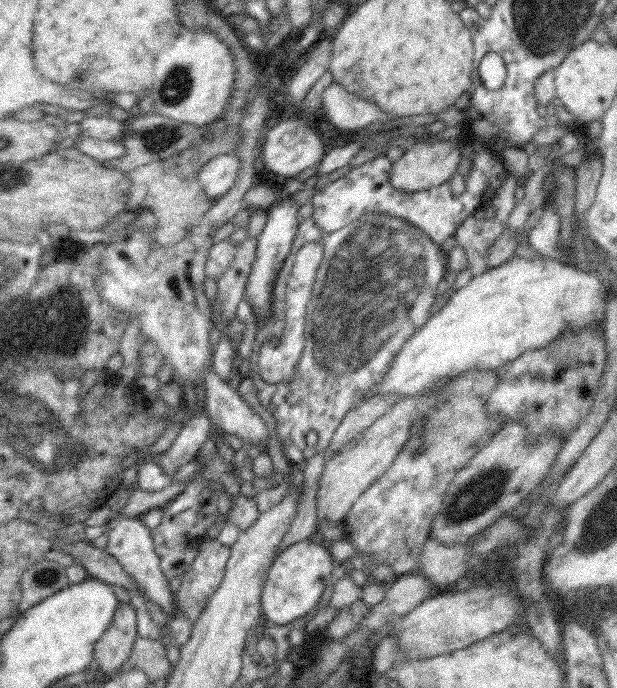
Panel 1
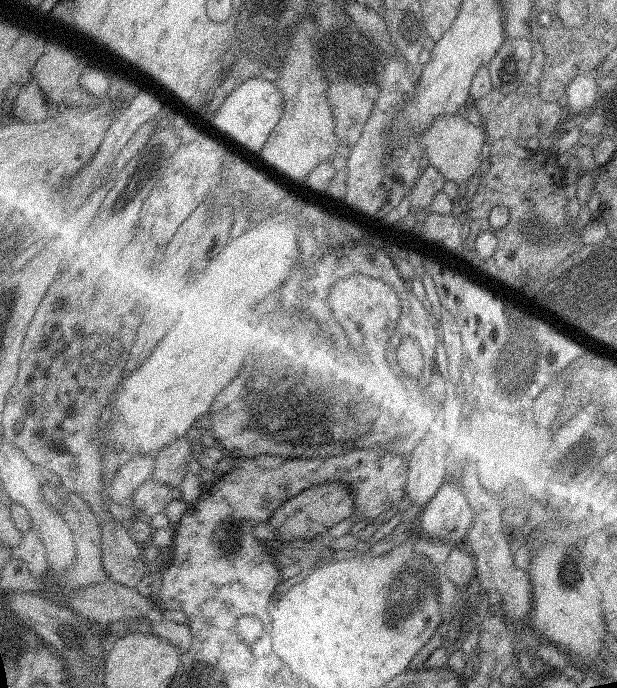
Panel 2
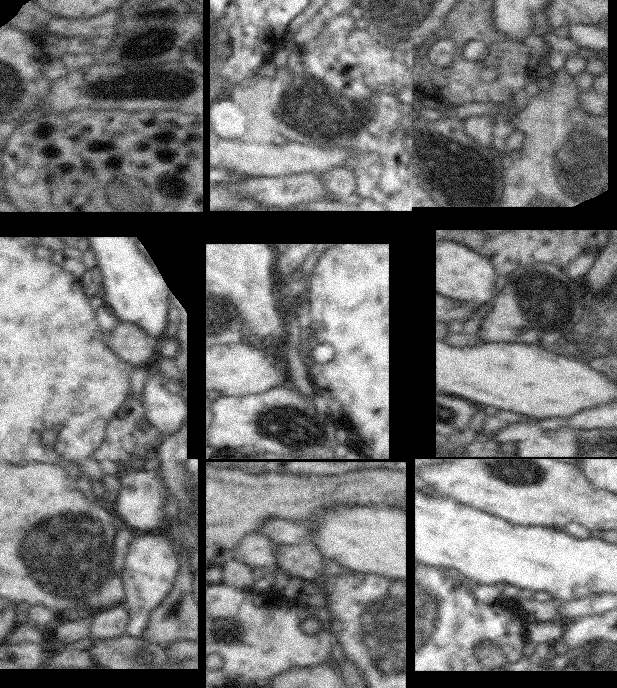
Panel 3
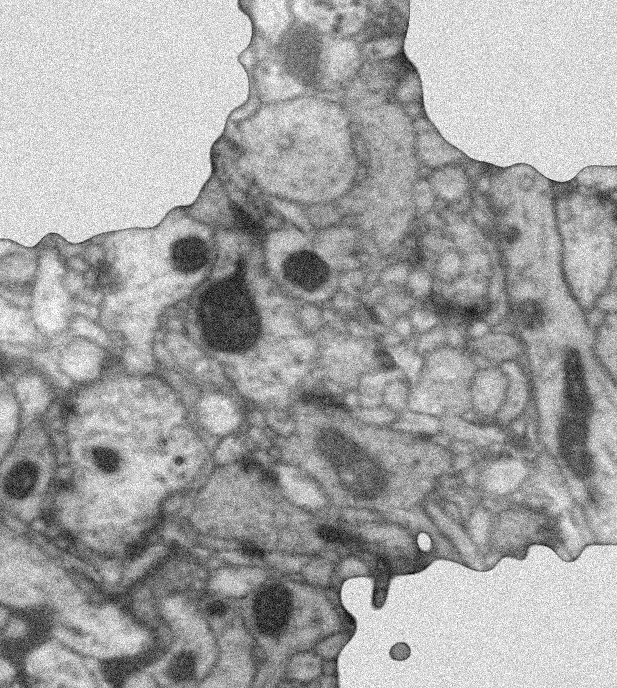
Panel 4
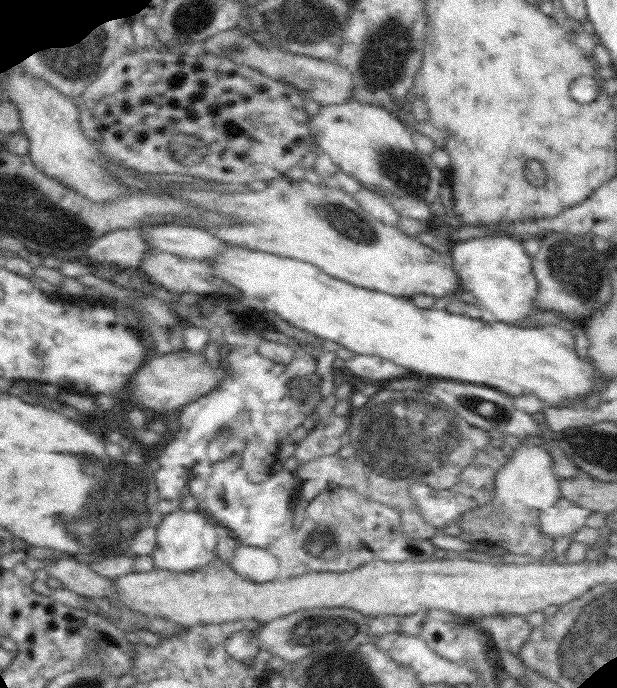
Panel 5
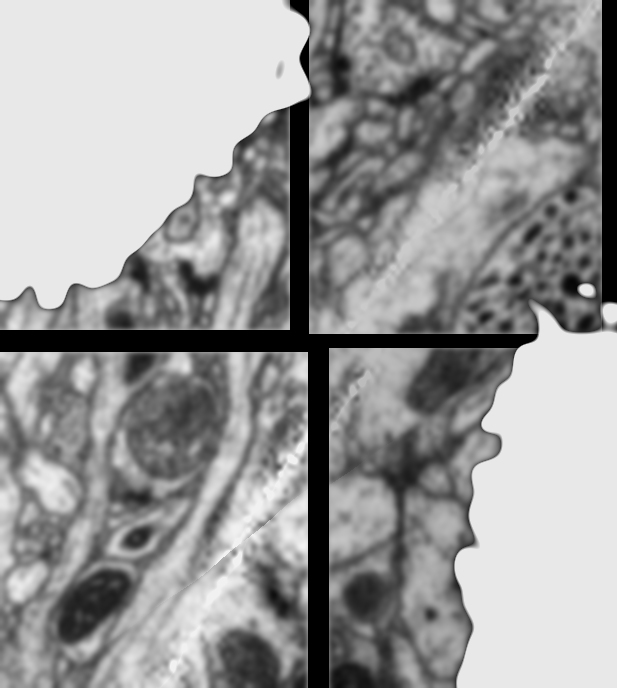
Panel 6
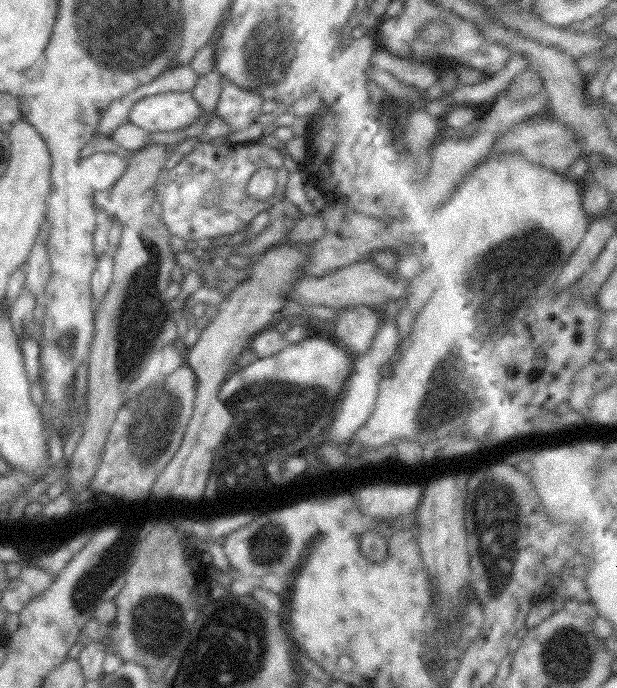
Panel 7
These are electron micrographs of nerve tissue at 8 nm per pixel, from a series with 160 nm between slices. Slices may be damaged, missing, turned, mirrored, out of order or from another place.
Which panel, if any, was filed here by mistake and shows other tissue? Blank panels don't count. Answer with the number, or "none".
4

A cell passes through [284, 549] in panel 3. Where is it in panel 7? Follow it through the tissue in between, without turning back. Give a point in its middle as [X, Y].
[370, 285]

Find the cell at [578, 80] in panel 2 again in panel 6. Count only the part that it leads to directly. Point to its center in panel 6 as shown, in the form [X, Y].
[24, 582]

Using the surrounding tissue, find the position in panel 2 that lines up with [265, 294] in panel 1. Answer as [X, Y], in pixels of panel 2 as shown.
[404, 367]

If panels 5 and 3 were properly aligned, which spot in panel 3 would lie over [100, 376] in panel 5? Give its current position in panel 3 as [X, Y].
[279, 687]

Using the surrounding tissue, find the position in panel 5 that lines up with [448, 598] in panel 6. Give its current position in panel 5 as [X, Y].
[538, 175]

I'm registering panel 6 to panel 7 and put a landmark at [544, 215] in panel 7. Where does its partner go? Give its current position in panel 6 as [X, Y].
[514, 162]

